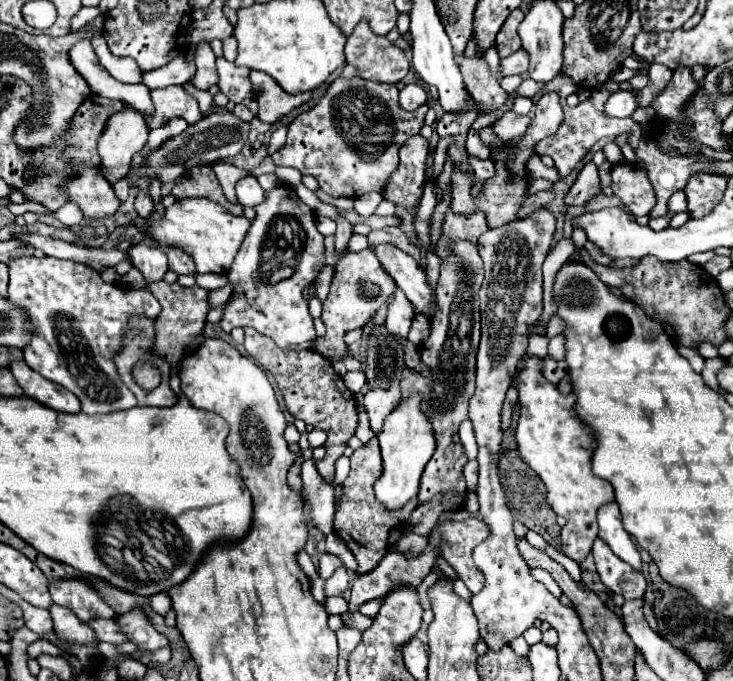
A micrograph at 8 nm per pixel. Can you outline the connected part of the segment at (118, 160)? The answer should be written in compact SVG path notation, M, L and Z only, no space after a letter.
M125 105L123 111L107 119L97 151L101 157L99 169L111 185L127 175L133 155L145 147L147 137L149 127L145 127L145 117L135 107Z

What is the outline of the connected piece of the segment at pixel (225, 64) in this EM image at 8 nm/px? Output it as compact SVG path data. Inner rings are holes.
M217 59L217 73L219 73L219 89L229 97L233 103L241 103L245 97L253 93L253 87L249 83L249 69L237 67L235 63L229 63L227 59Z

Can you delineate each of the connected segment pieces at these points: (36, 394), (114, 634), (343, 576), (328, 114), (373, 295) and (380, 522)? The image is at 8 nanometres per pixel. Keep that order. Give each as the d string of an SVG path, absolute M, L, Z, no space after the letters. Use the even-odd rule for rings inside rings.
M23 359L13 361L9 365L9 369L11 369L13 377L17 379L17 383L23 387L23 393L27 397L33 397L35 401L39 401L55 411L63 411L63 413L79 413L81 411L79 399L73 393L65 391L63 387L57 387L53 381L45 381Z
M95 619L89 623L89 627L93 627L93 631L97 633L97 639L113 643L113 645L121 645L127 643L127 635L117 627L117 623L113 619Z
M339 567L331 579L327 579L325 595L343 595L351 587L351 575L345 567Z
M337 77L325 95L319 99L315 107L297 115L287 131L287 141L281 149L275 151L273 163L283 167L295 167L303 175L313 175L319 181L319 187L331 197L351 197L357 199L369 191L381 191L389 179L389 175L399 165L399 147L411 137L417 135L423 127L423 117L427 113L427 105L405 111L399 105L399 91L395 85L389 83L373 83L369 79L345 79Z
M363 249L359 253L345 253L343 259L337 263L335 267L335 277L331 283L331 291L323 303L323 323L327 327L327 333L323 339L317 339L317 347L315 351L319 351L325 357L335 357L341 355L345 351L345 341L343 335L351 329L359 329L363 327L373 313L387 303L387 299L395 293L397 285L395 281L385 275L385 271L381 269L377 257L373 251Z
M373 437L369 443L353 451L351 473L343 482L343 495L336 507L333 521L335 533L347 543L347 547L353 551L355 559L359 561L359 569L357 569L359 573L367 573L373 567L377 567L377 563L387 553L389 531L395 527L403 527L407 523L409 511L417 507L417 499L413 499L401 511L385 511L385 507L381 507L381 503L373 495L373 483L377 481L379 475L381 475L381 453L379 453L379 443Z

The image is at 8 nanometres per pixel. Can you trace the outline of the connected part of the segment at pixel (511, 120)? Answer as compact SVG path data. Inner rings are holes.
M505 113L495 125L493 125L493 131L499 135L499 139L503 141L511 141L515 137L521 137L529 125L529 119L531 117L521 117L521 115L515 115L515 113Z

